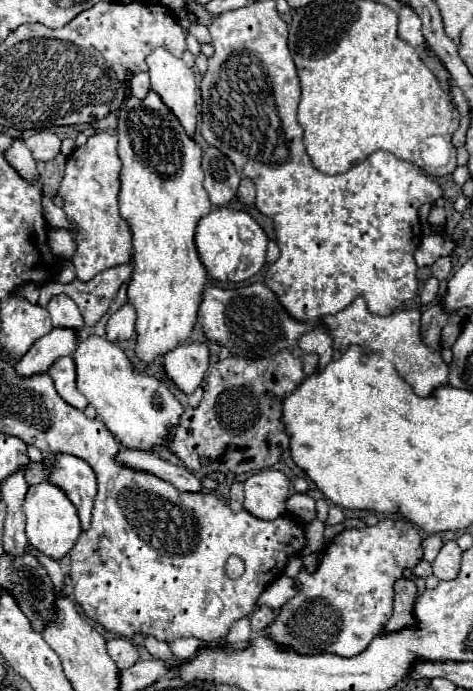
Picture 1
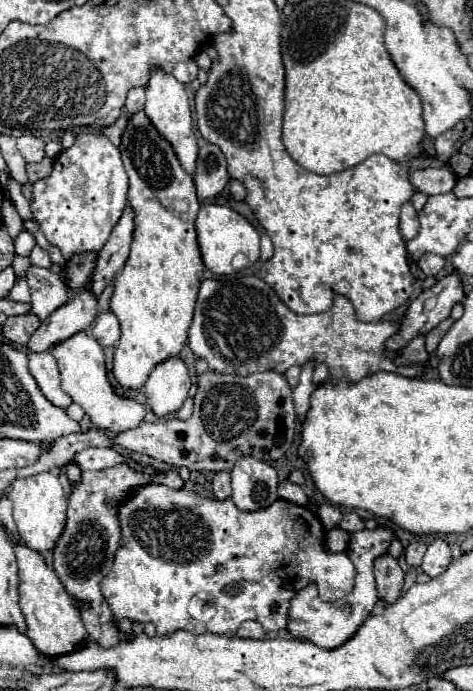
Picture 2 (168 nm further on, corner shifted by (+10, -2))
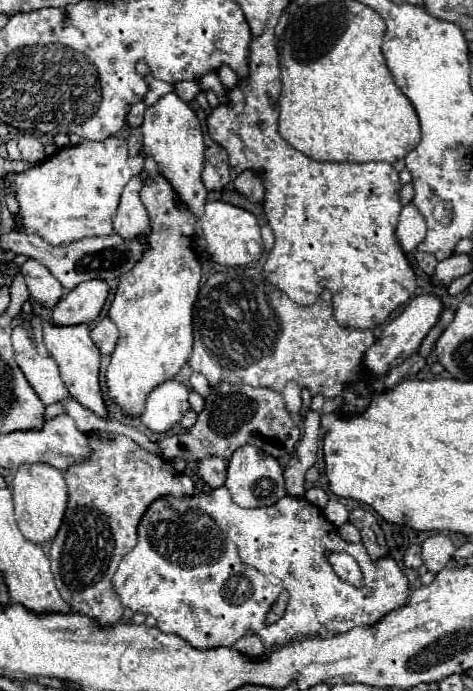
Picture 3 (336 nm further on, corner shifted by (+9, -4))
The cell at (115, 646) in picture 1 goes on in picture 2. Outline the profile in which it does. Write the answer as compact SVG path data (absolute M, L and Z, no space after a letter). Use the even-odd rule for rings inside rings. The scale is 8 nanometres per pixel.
M125 464L99 470L99 472L83 472L79 486L75 486L69 494L67 524L53 550L55 552L53 566L55 566L59 580L63 582L69 596L83 600L81 620L85 624L85 630L89 638L97 640L97 644L101 644L103 648L113 648L119 644L119 630L111 622L111 610L105 604L101 590L99 590L99 582L111 570L115 550L119 548L119 542L121 542L121 530L119 530L113 504L123 502L133 488L149 484L149 482L159 482L169 488L183 488L183 480L179 478L177 470L159 474L153 466L145 466L143 472L133 472ZM107 500L111 500L113 504L107 504Z

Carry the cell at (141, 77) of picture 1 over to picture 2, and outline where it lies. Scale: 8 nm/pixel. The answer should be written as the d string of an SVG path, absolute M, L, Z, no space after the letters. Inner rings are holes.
M137 86L137 88L131 88L129 94L127 94L127 102L125 102L125 108L129 114L141 110L145 106L145 88L143 86Z

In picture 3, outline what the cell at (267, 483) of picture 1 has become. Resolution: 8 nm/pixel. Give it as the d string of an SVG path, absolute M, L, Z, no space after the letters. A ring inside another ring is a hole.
M252 444L240 446L228 460L228 474L226 474L226 488L232 494L232 500L242 508L258 508L258 506L272 506L280 498L286 496L284 488L284 472L276 458L258 450Z

